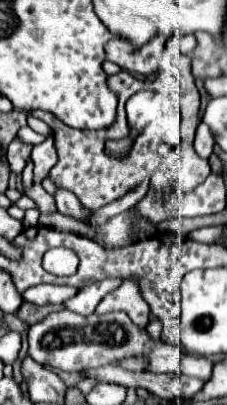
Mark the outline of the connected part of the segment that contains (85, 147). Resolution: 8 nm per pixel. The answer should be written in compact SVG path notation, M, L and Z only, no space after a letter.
M126 71L110 75L106 85L118 95L118 99L122 99L118 103L118 119L114 121L114 127L106 127L102 131L78 131L78 129L66 127L66 123L62 123L60 119L54 119L54 115L50 115L48 111L32 111L32 115L36 119L42 119L44 123L48 123L54 133L54 149L58 153L58 161L50 169L48 177L56 185L64 185L66 189L72 189L72 193L80 199L80 203L90 209L100 209L102 205L112 203L114 199L122 197L128 189L142 183L156 169L156 165L150 165L150 137L146 133L140 133L134 139L134 145L126 157L108 155L106 145L104 145L108 139L116 141L116 139L126 139L130 135L128 123L126 123L124 99L130 99L134 93L138 93L142 89L148 89L148 85L142 79L136 79Z

